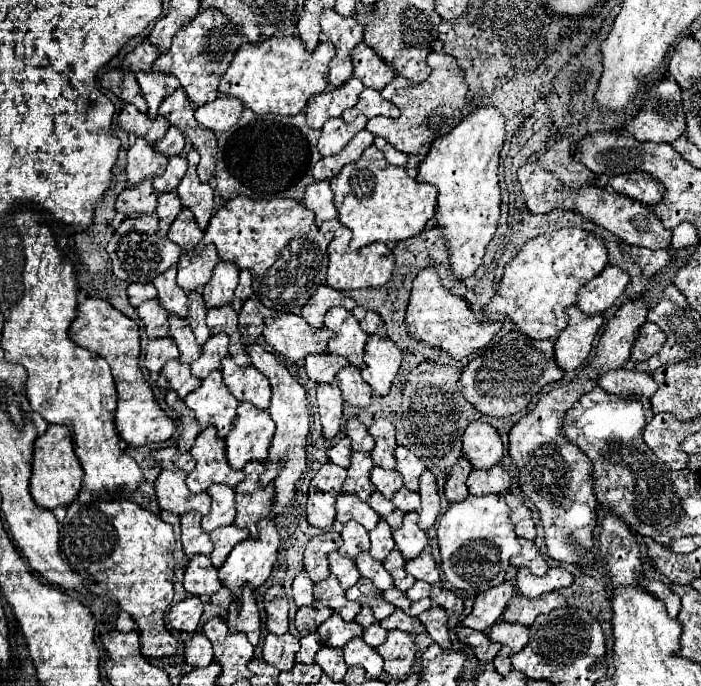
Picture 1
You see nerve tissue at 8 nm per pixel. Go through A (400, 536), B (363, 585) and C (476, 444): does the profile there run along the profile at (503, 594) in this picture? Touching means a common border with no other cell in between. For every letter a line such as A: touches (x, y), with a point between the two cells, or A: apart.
A: apart
B: apart
C: apart

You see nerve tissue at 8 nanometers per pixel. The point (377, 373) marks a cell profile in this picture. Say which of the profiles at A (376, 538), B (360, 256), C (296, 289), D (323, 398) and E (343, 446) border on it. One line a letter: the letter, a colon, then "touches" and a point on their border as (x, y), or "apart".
A: apart
B: apart
C: apart
D: apart
E: apart

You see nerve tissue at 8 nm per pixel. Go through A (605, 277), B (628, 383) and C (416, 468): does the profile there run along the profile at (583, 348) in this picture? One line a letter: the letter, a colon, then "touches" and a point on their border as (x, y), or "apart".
A: touches (585, 312)
B: apart
C: apart

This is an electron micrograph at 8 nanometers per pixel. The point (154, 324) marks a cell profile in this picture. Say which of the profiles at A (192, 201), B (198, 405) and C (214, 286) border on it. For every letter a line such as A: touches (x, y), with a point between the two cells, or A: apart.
A: apart
B: apart
C: apart

